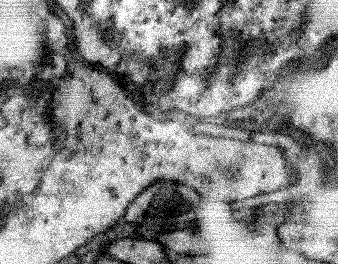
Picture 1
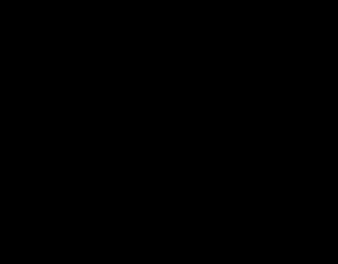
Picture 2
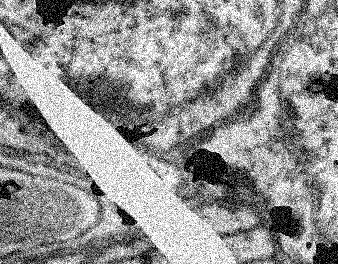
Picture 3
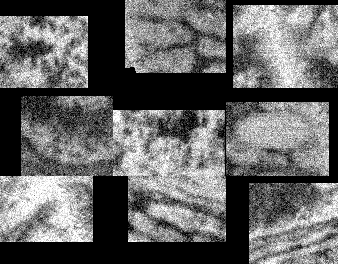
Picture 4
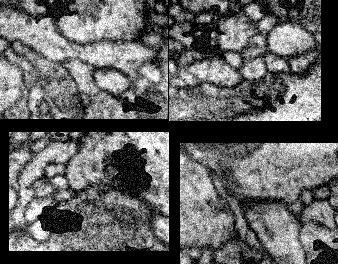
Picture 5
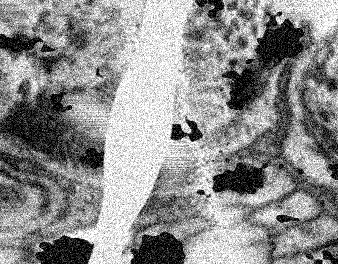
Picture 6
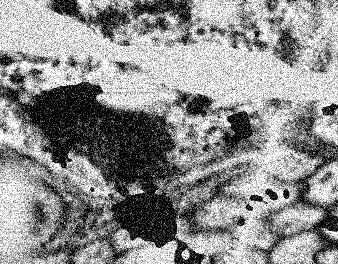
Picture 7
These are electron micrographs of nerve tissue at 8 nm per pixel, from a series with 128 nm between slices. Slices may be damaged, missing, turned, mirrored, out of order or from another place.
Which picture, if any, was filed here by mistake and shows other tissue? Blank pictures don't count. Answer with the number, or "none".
5

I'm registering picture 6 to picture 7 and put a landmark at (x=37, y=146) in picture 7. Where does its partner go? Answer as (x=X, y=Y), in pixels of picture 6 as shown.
(x=1, y=149)

